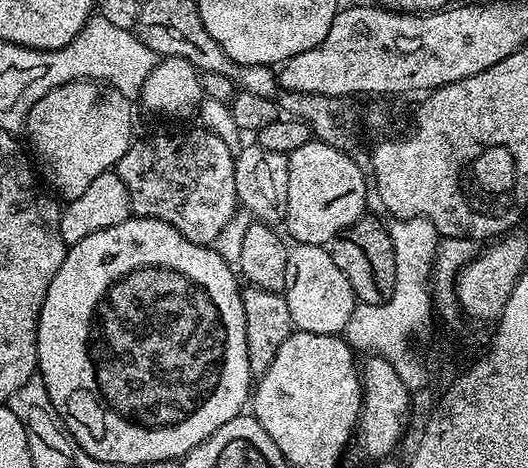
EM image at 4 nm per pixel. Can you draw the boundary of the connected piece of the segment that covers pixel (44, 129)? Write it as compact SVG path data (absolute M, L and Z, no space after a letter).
M77 79L71 83L52 86L51 90L46 91L27 110L25 135L31 138L30 150L41 168L42 178L48 184L51 182L64 195L64 200L70 201L81 197L81 193L85 193L89 184L97 177L101 177L101 173L118 168L121 157L125 157L133 142L131 107L129 100L110 83Z

